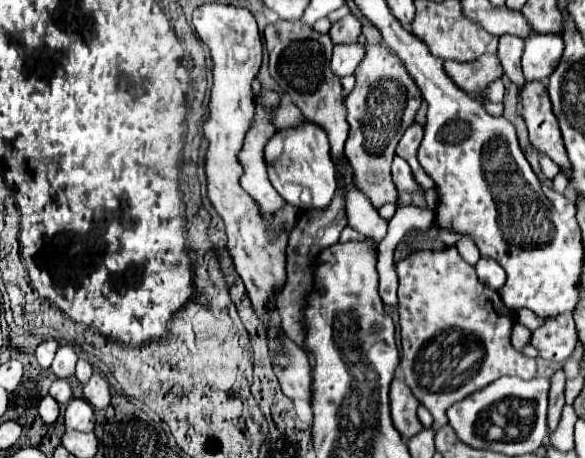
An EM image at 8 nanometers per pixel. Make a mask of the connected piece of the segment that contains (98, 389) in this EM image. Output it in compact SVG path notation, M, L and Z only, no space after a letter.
M94 373L90 381L84 383L84 399L94 409L106 409L110 405L110 385L100 373Z

